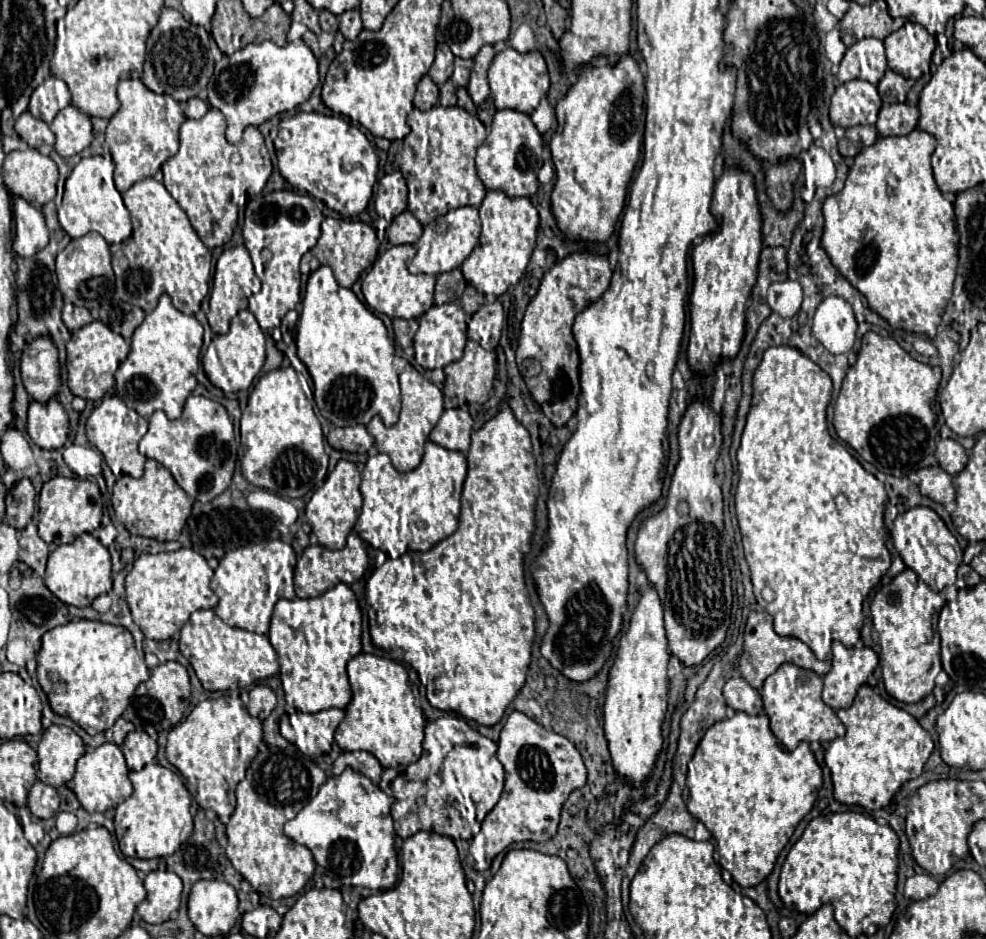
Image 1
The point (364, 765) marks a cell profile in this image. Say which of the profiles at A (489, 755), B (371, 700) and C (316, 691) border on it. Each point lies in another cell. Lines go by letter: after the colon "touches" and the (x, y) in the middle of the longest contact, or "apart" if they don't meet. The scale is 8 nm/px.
A: touches (381, 776)
B: touches (369, 753)
C: apart

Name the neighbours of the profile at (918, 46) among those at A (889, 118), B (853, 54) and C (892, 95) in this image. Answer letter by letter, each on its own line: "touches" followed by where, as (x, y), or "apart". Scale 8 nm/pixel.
A: apart
B: touches (885, 54)
C: touches (898, 73)

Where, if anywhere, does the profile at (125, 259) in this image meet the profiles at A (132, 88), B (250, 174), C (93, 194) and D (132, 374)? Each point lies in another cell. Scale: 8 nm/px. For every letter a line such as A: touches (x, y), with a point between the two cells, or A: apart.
A: touches (135, 182)
B: touches (186, 214)
C: touches (130, 220)
D: touches (172, 302)

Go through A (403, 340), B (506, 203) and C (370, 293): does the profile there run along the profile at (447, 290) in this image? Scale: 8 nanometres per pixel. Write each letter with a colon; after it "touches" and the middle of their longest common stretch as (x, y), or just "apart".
A: apart
B: touches (463, 276)
C: touches (433, 290)

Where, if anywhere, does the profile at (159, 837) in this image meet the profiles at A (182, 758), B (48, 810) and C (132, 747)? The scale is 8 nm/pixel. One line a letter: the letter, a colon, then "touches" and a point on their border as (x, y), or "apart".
A: touches (186, 787)
B: apart
C: touches (142, 767)

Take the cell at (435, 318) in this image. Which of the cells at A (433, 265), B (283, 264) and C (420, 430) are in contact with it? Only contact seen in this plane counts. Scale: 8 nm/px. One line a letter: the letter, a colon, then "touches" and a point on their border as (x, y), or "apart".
A: apart
B: apart
C: touches (418, 367)

